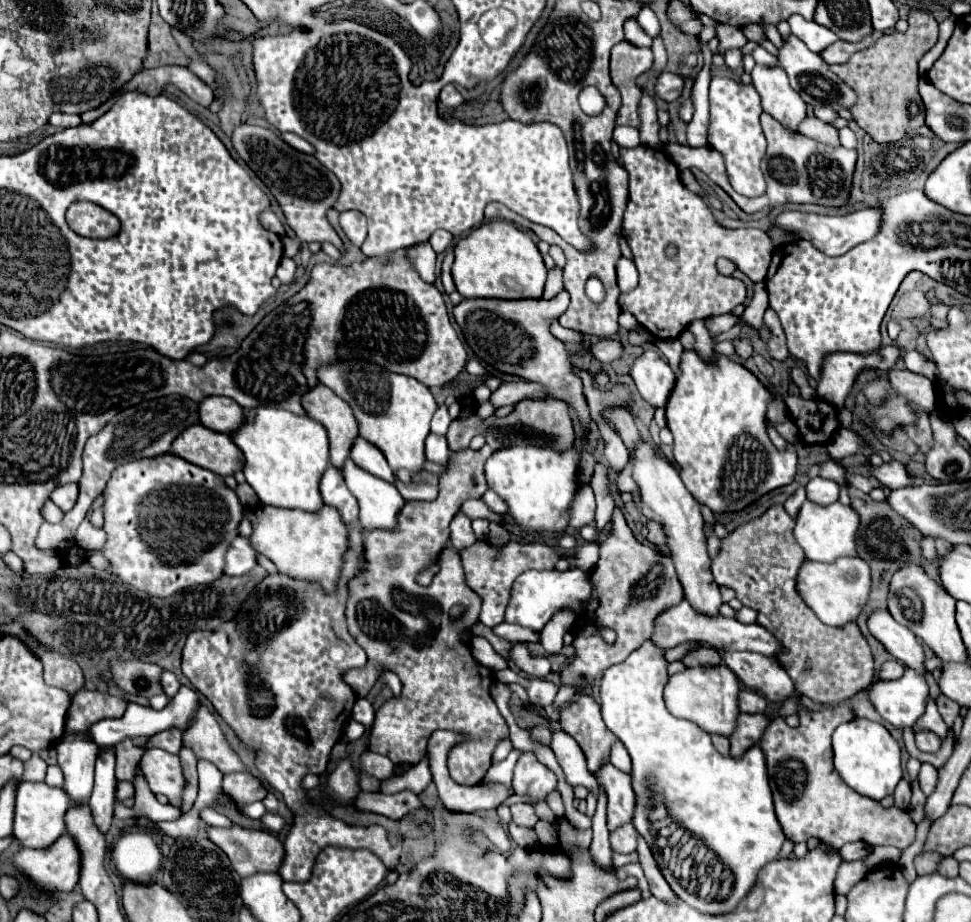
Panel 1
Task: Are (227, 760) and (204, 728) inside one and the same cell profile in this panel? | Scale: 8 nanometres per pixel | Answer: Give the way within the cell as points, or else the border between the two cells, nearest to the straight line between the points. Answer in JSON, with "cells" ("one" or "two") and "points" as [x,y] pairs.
{"cells":"one","points":[[217,741]]}

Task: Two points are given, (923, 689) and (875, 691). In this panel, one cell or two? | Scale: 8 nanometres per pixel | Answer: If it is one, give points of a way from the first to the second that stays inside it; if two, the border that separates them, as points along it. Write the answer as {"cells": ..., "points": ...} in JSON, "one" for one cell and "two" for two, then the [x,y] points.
{"cells":"one","points":[[899,691]]}

